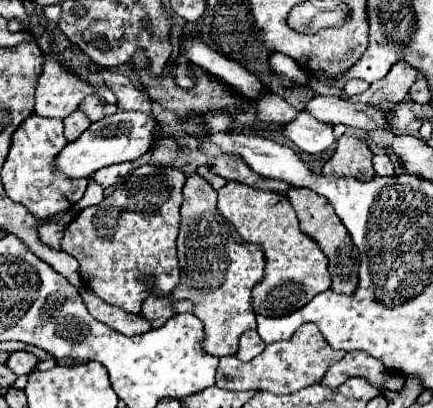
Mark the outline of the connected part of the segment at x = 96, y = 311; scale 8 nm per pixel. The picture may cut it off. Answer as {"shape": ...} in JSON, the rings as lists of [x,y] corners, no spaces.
{"shape":[[[82,288],[80,294],[84,298],[84,304],[86,304],[88,312],[96,320],[108,324],[110,328],[114,328],[114,330],[118,330],[118,332],[122,332],[126,336],[136,336],[140,332],[150,330],[150,322],[146,322],[144,316],[134,316],[134,314],[128,314],[126,310],[110,306],[104,300],[96,298],[96,294],[92,294],[92,290],[88,290],[88,288]]]}

